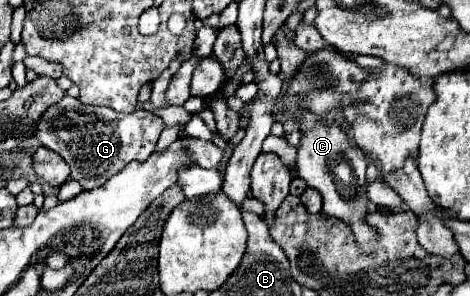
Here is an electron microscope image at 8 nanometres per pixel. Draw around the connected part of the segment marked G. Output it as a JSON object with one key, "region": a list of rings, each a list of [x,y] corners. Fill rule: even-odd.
{"region":[[[66,95],[42,113],[34,135],[46,149],[62,155],[72,169],[72,179],[90,191],[102,187],[130,161],[146,161],[152,155],[162,129],[162,119],[146,109],[114,113],[106,107],[82,105],[78,99]]]}

